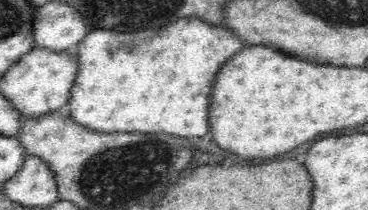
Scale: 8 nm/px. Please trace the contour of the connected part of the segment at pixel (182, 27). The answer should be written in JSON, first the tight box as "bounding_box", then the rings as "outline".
{"bounding_box":[68,16,244,136],"outline":[[[190,16],[190,18],[180,18],[168,26],[162,28],[154,28],[152,30],[152,38],[148,40],[148,30],[138,30],[138,32],[114,32],[105,28],[90,29],[89,33],[84,37],[84,40],[78,44],[75,51],[78,57],[78,74],[72,86],[68,108],[70,115],[76,120],[76,123],[84,125],[86,128],[94,129],[96,131],[104,131],[106,133],[116,132],[168,132],[168,134],[176,134],[176,136],[204,136],[210,130],[210,122],[208,122],[208,110],[210,106],[210,96],[212,96],[212,86],[216,82],[218,72],[226,66],[226,62],[238,54],[244,48],[244,42],[228,28],[222,26],[212,26],[202,18]]]}

